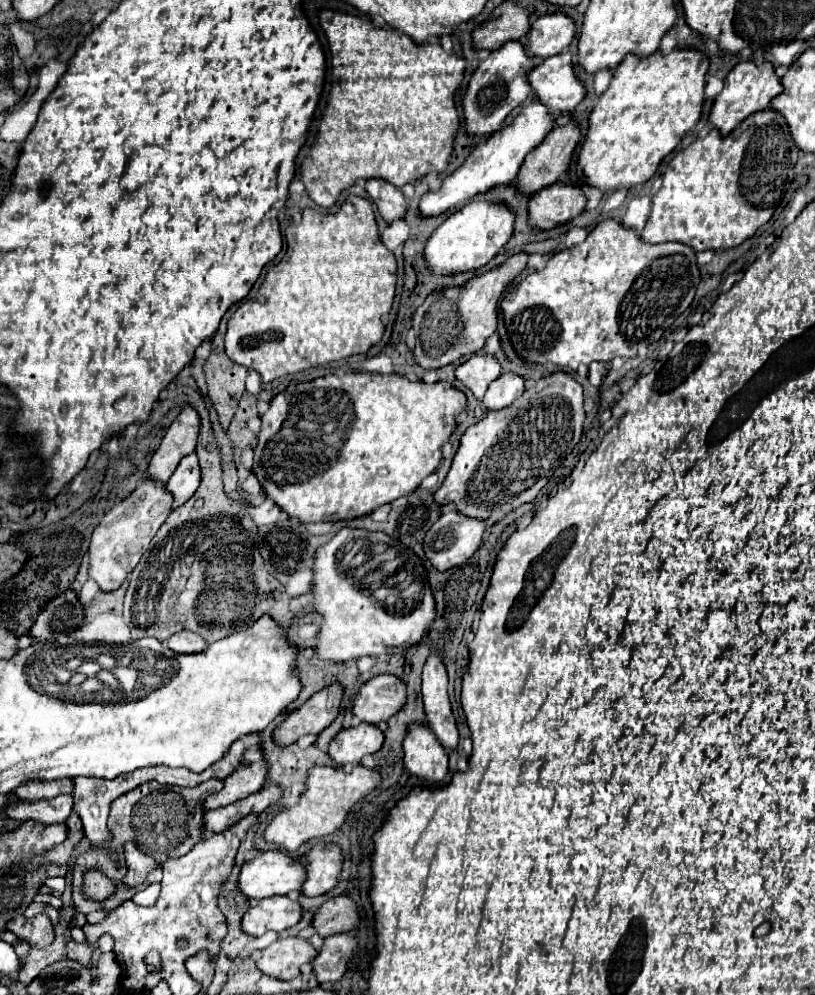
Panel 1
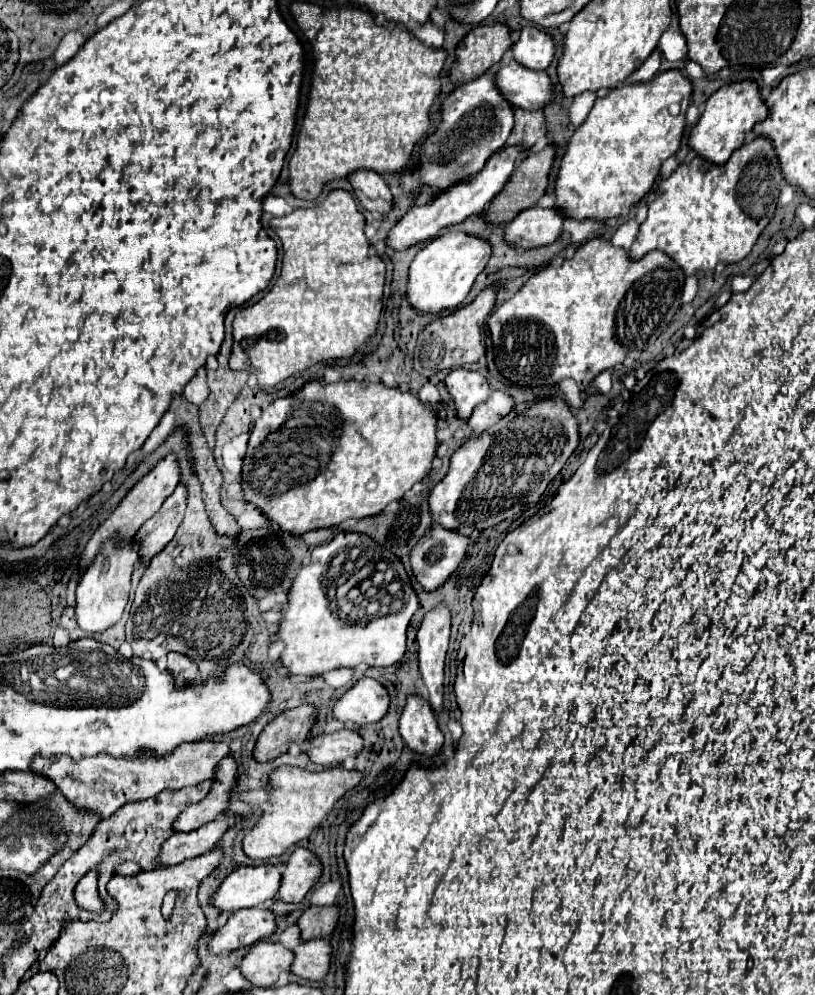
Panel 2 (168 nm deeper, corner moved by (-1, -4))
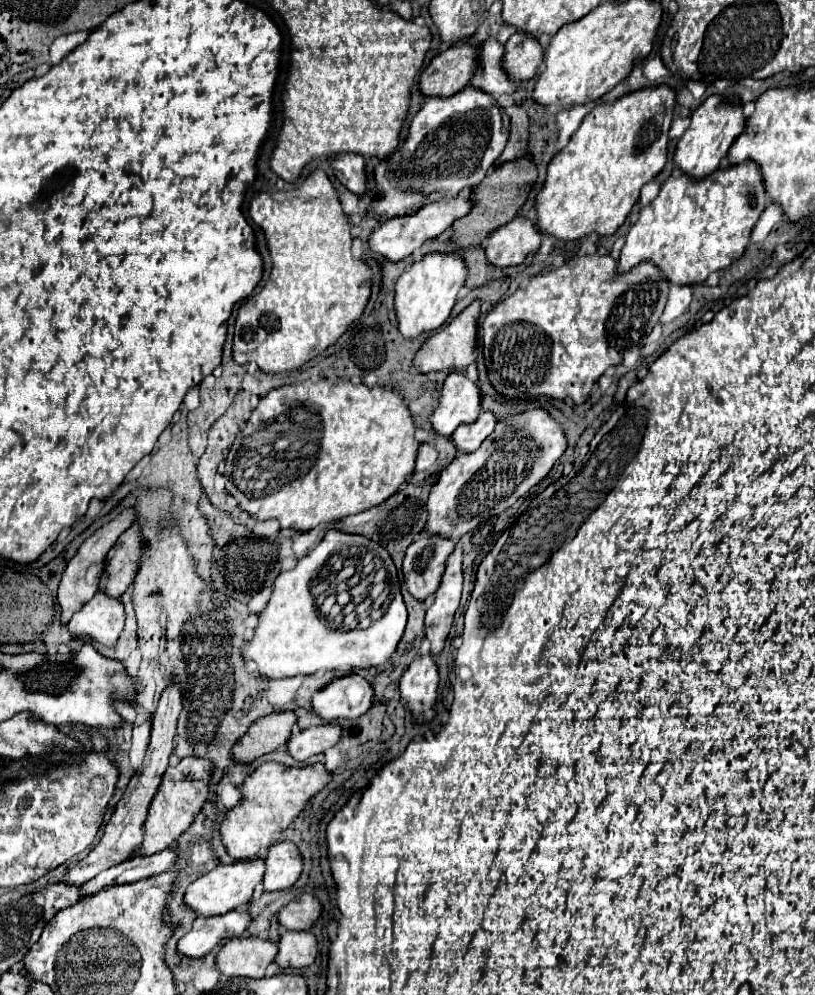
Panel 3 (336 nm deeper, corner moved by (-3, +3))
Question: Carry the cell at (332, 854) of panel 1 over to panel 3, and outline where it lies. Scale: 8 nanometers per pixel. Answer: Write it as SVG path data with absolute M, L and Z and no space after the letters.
M283 841L275 843L265 859L265 879L263 885L267 891L285 891L303 873L303 855L295 843Z

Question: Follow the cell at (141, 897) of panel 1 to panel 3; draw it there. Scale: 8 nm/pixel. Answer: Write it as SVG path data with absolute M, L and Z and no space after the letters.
M173 679L163 689L161 699L159 699L159 707L153 715L153 729L151 729L151 739L149 739L149 745L145 751L143 765L139 767L139 771L135 771L135 775L131 777L123 797L121 797L121 801L115 805L113 815L107 821L97 847L85 859L81 859L73 869L69 869L63 875L63 879L67 883L83 885L85 881L89 881L95 875L99 875L101 871L105 871L107 867L119 865L119 863L135 857L135 851L139 851L139 843L143 843L143 819L147 819L147 807L151 805L151 797L155 797L155 791L159 789L159 783L163 779L163 771L167 769L167 763L169 763L169 755L173 753L173 735L175 735L177 717L179 717L181 709L183 709L181 683Z

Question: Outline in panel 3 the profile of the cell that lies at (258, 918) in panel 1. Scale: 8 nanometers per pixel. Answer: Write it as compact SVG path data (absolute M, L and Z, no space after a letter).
M229 911L227 915L217 915L217 917L207 917L191 929L185 937L179 939L177 951L187 957L203 957L217 945L221 945L225 939L239 937L249 925L253 923L251 913L245 911Z

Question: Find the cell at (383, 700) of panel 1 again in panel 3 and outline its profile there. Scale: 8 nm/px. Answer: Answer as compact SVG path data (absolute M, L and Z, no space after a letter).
M347 675L331 681L313 695L313 711L325 719L357 719L375 703L375 689L361 675Z

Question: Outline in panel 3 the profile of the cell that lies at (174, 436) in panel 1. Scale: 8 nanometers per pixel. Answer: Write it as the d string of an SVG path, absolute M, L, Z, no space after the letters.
M127 507L123 509L113 521L105 523L101 529L97 529L89 539L85 539L85 543L79 547L79 551L75 553L75 557L67 563L67 569L63 573L63 579L59 583L59 593L57 593L57 599L59 599L59 605L61 605L61 617L63 621L67 623L71 619L71 615L91 599L91 595L95 595L97 587L99 587L99 579L101 579L101 573L105 569L105 557L109 553L109 549L115 545L115 541L119 539L119 535L131 527L131 523L135 521L137 517L137 509L135 507Z

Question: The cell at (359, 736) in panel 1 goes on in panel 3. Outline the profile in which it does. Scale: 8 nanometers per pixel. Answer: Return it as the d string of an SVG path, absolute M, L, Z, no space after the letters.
M333 723L303 729L289 739L289 753L297 761L305 761L311 755L319 755L325 749L335 747L341 741L341 735L343 735L343 729Z

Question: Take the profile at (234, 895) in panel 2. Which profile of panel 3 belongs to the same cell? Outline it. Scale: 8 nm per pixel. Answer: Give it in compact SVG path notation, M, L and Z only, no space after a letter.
M249 859L249 861L237 861L233 865L219 865L207 875L193 881L191 887L187 887L185 903L189 903L197 911L197 915L207 915L207 917L223 915L237 907L245 907L253 897L255 885L263 881L263 871L265 871L263 859Z

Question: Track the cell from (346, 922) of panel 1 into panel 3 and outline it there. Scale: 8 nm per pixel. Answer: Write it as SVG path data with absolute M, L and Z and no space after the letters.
M303 893L301 897L285 905L279 911L277 919L289 931L309 931L321 917L321 911L323 911L323 905L319 903L319 899L315 895Z

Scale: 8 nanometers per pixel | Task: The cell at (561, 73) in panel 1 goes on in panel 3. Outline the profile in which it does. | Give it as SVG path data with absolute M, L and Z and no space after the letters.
M489 37L481 45L481 63L471 79L471 85L493 97L513 95L519 89L519 83L511 81L503 71L503 45L495 37Z

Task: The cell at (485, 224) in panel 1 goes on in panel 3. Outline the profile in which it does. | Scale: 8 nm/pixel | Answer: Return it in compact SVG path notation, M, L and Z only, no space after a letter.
M459 251L451 253L427 253L419 261L411 263L407 273L397 279L395 285L395 313L399 319L399 331L411 339L423 331L441 327L453 311L459 289L467 279L467 263Z

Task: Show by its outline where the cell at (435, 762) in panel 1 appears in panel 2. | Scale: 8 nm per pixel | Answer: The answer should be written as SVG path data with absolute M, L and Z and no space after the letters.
M417 694L407 696L407 704L403 706L399 720L399 732L411 750L427 756L439 754L443 734L437 728L437 718L425 698Z

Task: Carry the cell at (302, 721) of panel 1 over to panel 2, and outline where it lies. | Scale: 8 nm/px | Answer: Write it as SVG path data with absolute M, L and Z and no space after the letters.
M303 704L279 714L259 734L253 750L257 762L269 762L287 752L289 744L303 742L315 724L315 706Z

